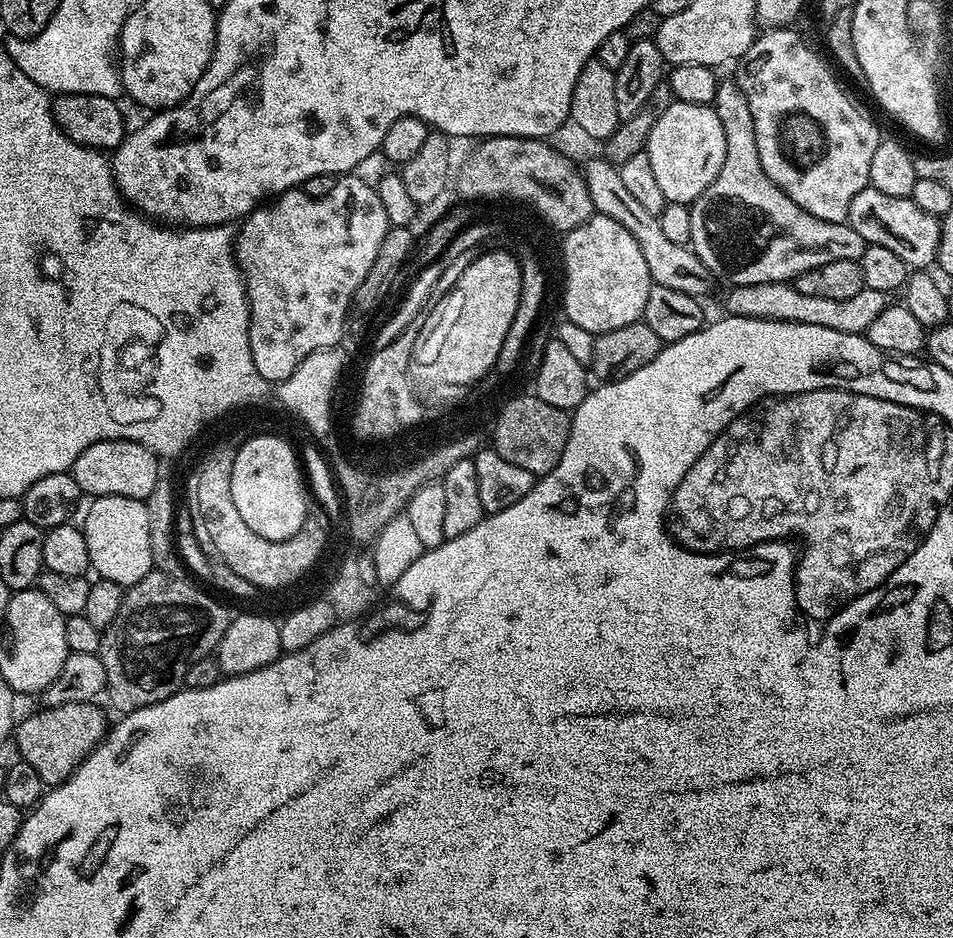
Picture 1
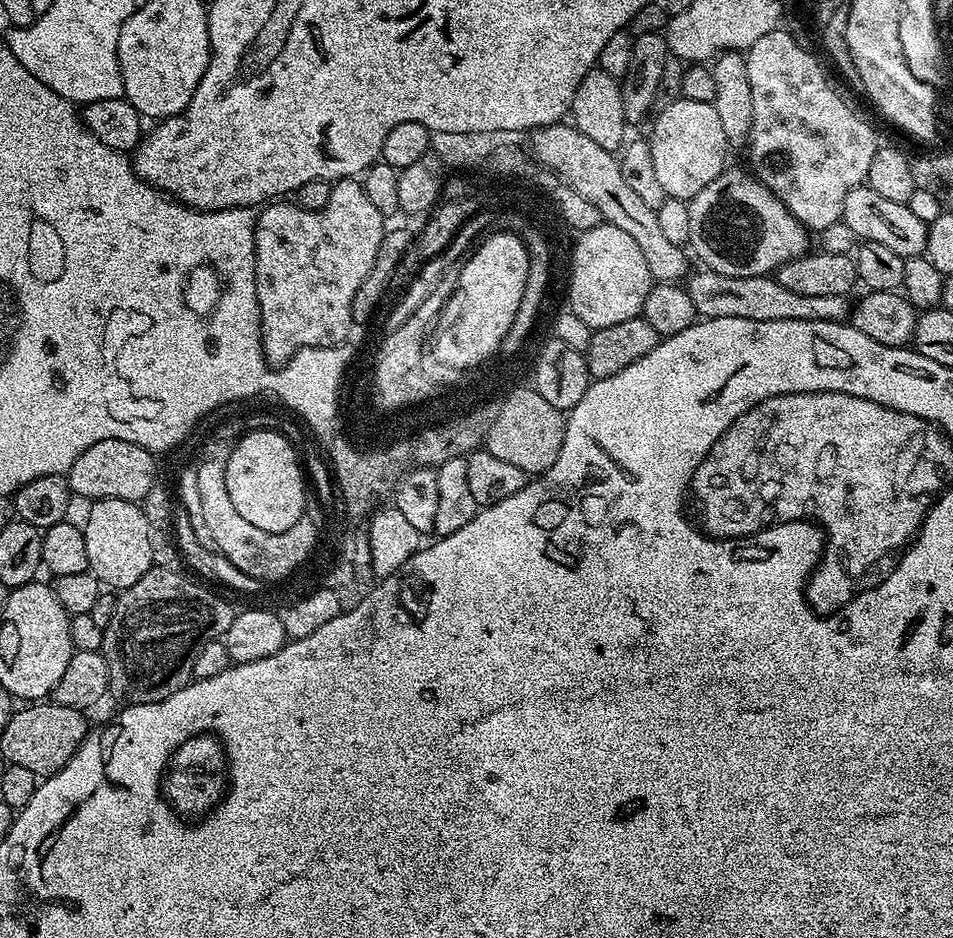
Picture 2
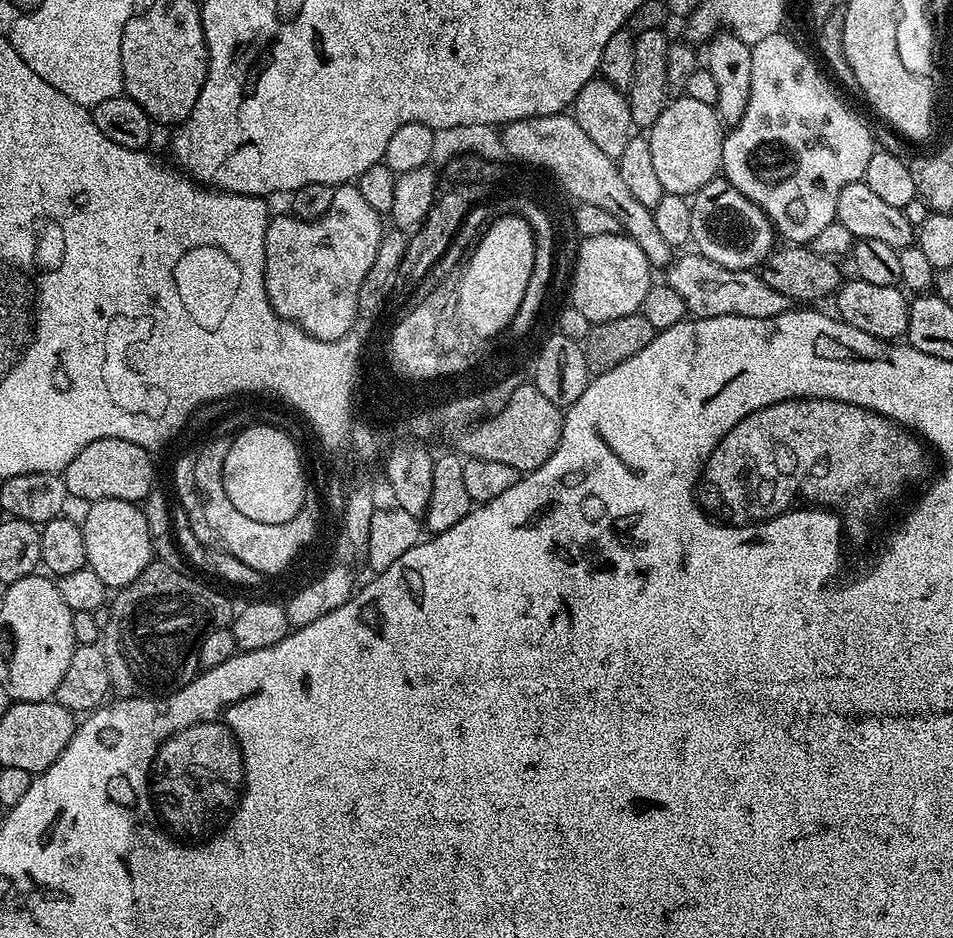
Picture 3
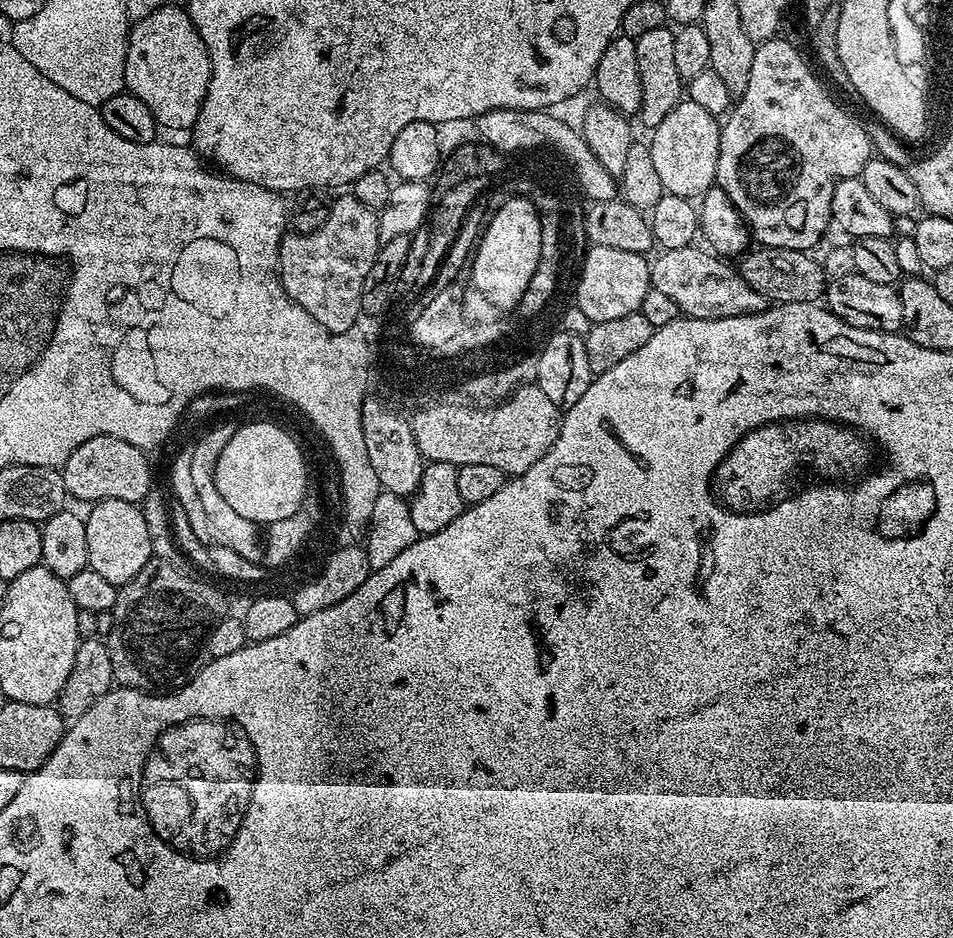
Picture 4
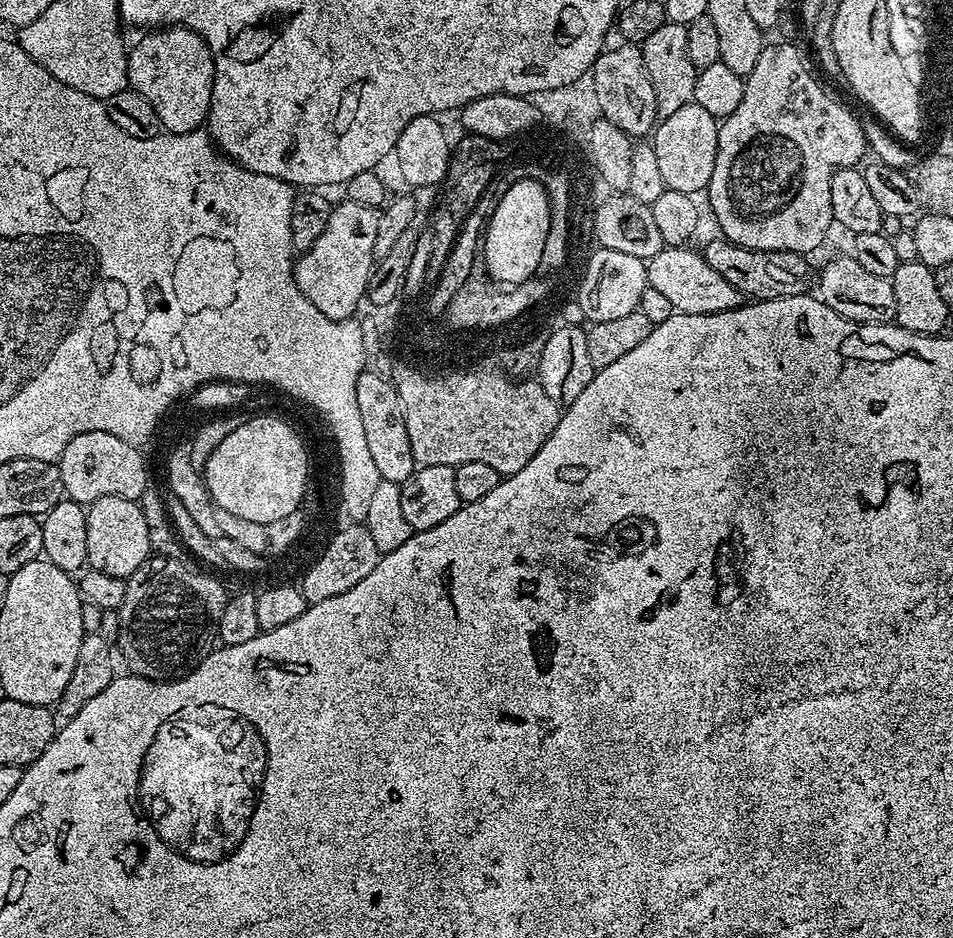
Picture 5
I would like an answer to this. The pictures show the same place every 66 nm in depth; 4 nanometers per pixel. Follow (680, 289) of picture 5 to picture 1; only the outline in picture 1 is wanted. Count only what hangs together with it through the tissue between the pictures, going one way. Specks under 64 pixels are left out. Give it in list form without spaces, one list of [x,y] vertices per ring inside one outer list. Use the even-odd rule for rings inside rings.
[[[762,282],[738,284],[727,289],[724,296],[724,312],[729,316],[749,316],[759,320],[785,320],[810,326],[826,326],[830,330],[867,333],[870,322],[882,314],[886,307],[886,293],[861,287],[854,298],[818,298],[814,294],[802,294],[792,282]]]

